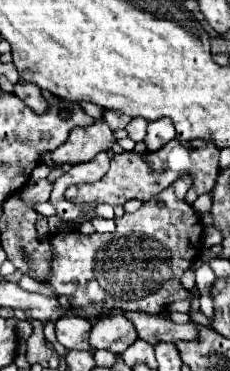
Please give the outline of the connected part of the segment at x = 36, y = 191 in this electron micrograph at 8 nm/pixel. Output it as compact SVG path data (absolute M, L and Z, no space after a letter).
M40 179L36 183L26 185L26 189L20 191L20 197L26 201L26 205L32 207L38 201L48 201L50 193L52 193L52 183L48 179Z

